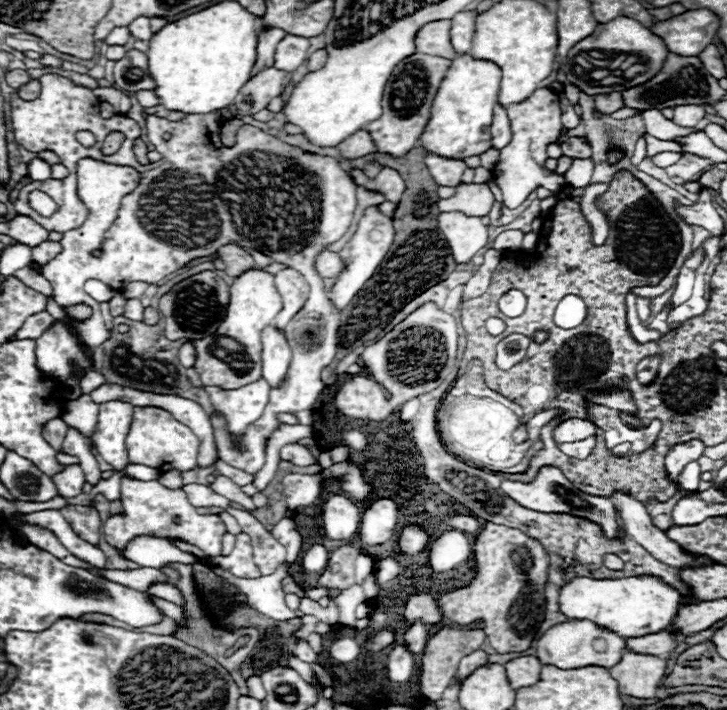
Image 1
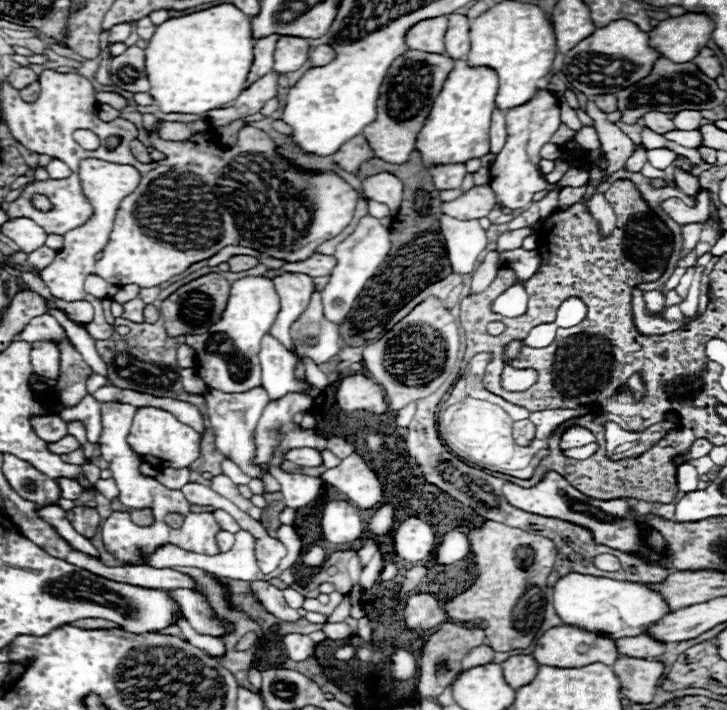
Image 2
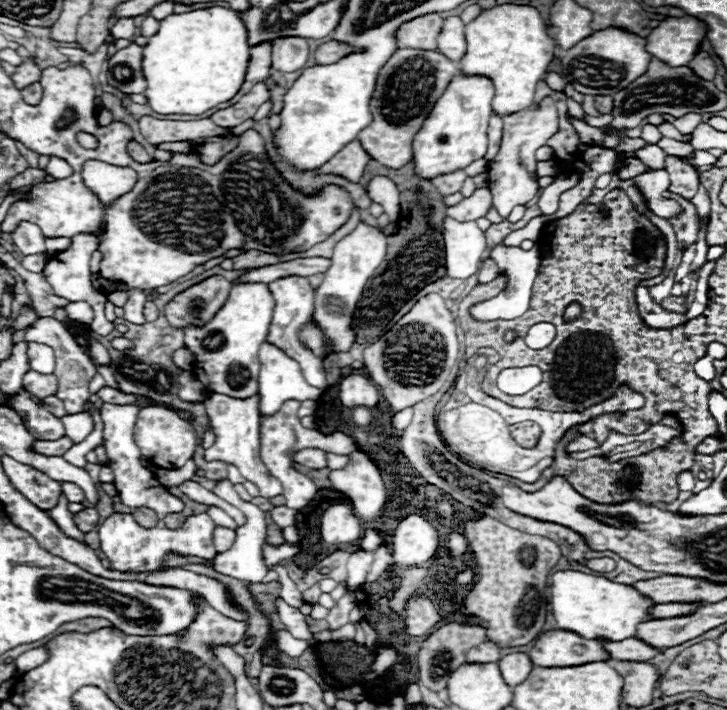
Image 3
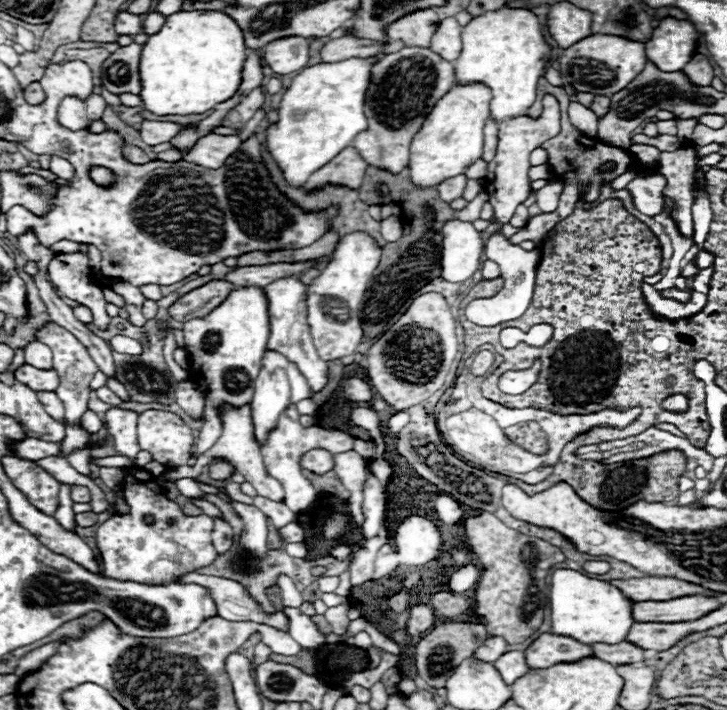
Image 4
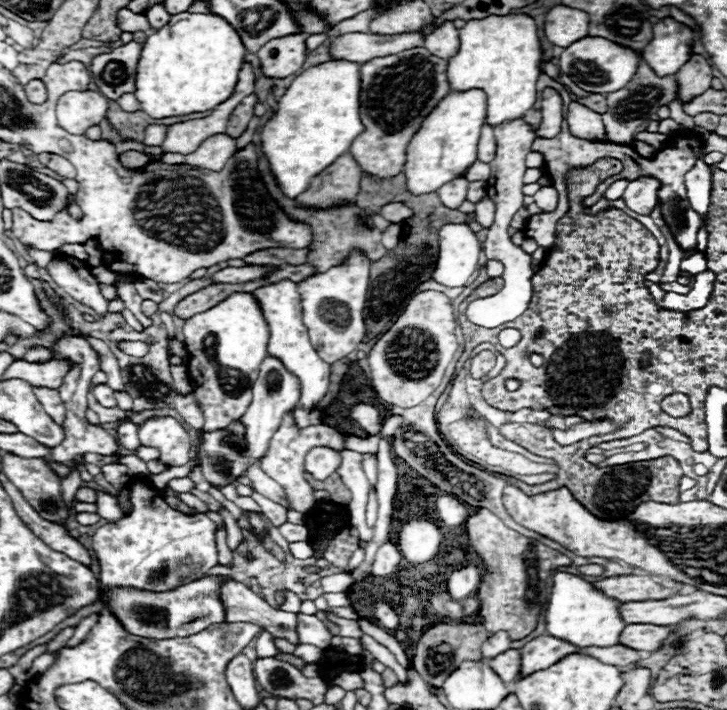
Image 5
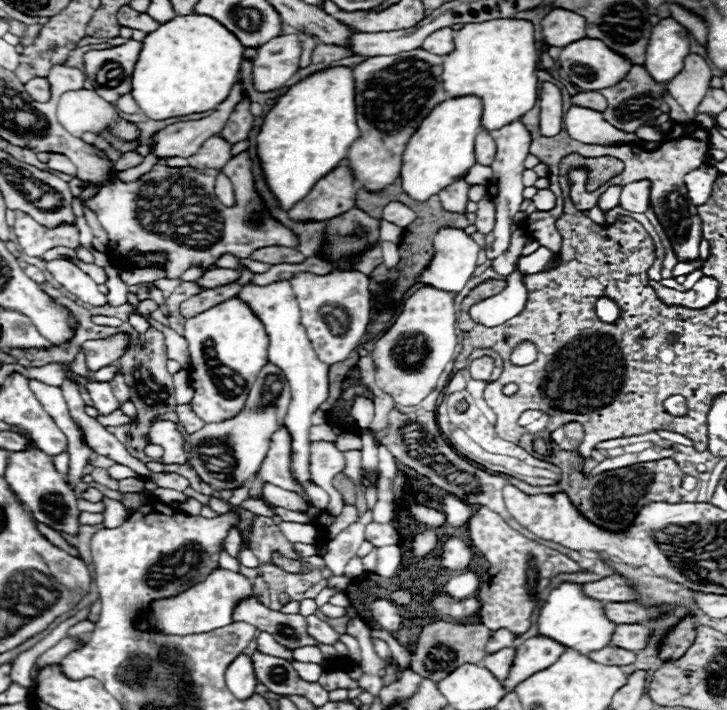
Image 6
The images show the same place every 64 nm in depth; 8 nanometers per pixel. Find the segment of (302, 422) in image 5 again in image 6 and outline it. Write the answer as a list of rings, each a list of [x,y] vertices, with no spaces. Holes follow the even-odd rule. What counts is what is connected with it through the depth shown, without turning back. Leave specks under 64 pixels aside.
[[[242,268],[242,278],[238,280],[238,284],[242,284],[242,292],[238,294],[248,306],[252,306],[256,310],[256,316],[262,320],[268,336],[270,336],[270,346],[268,346],[268,360],[276,366],[282,368],[284,376],[288,376],[288,382],[292,384],[292,408],[288,410],[286,416],[286,428],[292,434],[292,444],[294,444],[294,460],[292,460],[292,474],[296,476],[296,480],[300,480],[300,484],[304,486],[306,494],[312,505],[321,509],[328,506],[328,494],[312,484],[310,480],[310,472],[308,472],[308,456],[310,456],[310,444],[308,444],[308,428],[312,426],[310,418],[312,414],[318,410],[318,406],[328,398],[328,370],[330,366],[320,362],[308,336],[306,330],[300,322],[300,308],[298,308],[298,300],[296,294],[290,286],[288,280],[284,282],[272,282],[268,286],[254,286],[250,284],[252,274],[248,270]]]

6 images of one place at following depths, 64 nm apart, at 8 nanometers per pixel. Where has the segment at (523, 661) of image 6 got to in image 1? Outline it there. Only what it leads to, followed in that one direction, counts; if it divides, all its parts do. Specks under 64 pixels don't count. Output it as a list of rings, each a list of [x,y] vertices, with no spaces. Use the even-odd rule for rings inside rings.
[[[568,620],[564,624],[556,624],[544,632],[544,636],[536,642],[536,656],[542,664],[550,664],[556,668],[582,668],[582,666],[602,666],[612,668],[620,662],[626,650],[626,638],[616,632],[592,624],[590,620]]]

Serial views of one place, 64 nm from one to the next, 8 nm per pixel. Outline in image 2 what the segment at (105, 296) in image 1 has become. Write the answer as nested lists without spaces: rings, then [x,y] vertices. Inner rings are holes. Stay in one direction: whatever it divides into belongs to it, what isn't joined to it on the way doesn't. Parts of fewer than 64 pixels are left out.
[[[96,275],[88,276],[84,287],[88,293],[101,299],[112,299],[119,290],[118,286],[110,284]]]

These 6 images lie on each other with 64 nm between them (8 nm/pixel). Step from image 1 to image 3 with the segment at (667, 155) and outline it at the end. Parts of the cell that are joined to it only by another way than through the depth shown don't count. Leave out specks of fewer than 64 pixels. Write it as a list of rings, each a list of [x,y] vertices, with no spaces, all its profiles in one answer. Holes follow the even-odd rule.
[[[646,146],[646,148],[638,150],[638,152],[634,152],[634,156],[640,158],[644,162],[644,166],[648,166],[652,170],[664,168],[664,162],[668,158],[668,154],[662,148],[658,148],[658,146]]]

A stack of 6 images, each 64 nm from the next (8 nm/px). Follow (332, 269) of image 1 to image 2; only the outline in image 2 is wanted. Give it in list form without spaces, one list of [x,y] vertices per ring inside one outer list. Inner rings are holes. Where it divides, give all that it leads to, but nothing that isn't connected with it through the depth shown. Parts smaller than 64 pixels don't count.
[[[314,254],[310,260],[306,262],[296,262],[296,264],[286,264],[280,272],[270,272],[270,274],[264,274],[268,278],[274,278],[276,274],[282,274],[282,272],[302,272],[302,274],[308,274],[312,278],[316,276],[330,276],[332,274],[332,268],[336,266],[336,258],[334,256],[326,256],[326,254]]]

